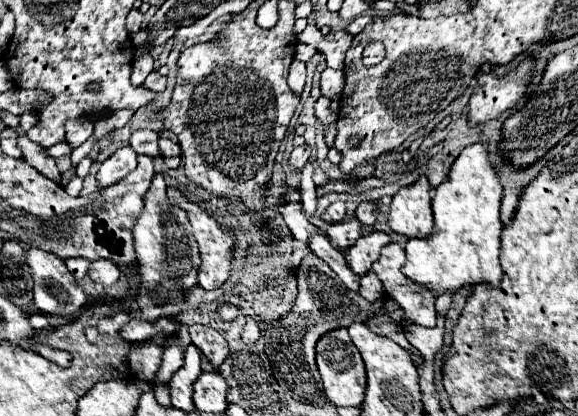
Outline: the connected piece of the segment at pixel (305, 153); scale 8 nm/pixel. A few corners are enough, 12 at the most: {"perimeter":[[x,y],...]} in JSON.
{"perimeter":[[307,145],[291,151],[289,165],[303,171],[311,149]]}

